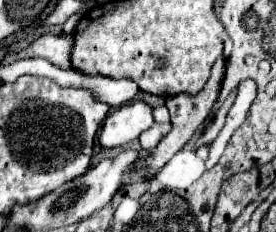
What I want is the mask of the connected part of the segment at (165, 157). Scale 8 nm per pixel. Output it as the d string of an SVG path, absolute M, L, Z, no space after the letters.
M221 57L221 59L213 65L213 71L211 71L211 77L209 77L207 85L205 85L203 91L199 91L197 95L175 95L175 99L167 99L167 101L165 101L165 105L167 105L167 109L169 109L169 113L171 113L173 129L161 139L161 143L157 145L157 149L153 151L153 155L151 155L147 161L139 161L137 167L145 167L147 173L153 171L153 169L163 167L163 165L191 139L191 135L193 135L193 133L197 131L197 127L205 121L205 117L209 115L213 103L217 101L219 87L221 87L221 77L223 77L223 63L225 63L225 61L223 61L223 57Z

